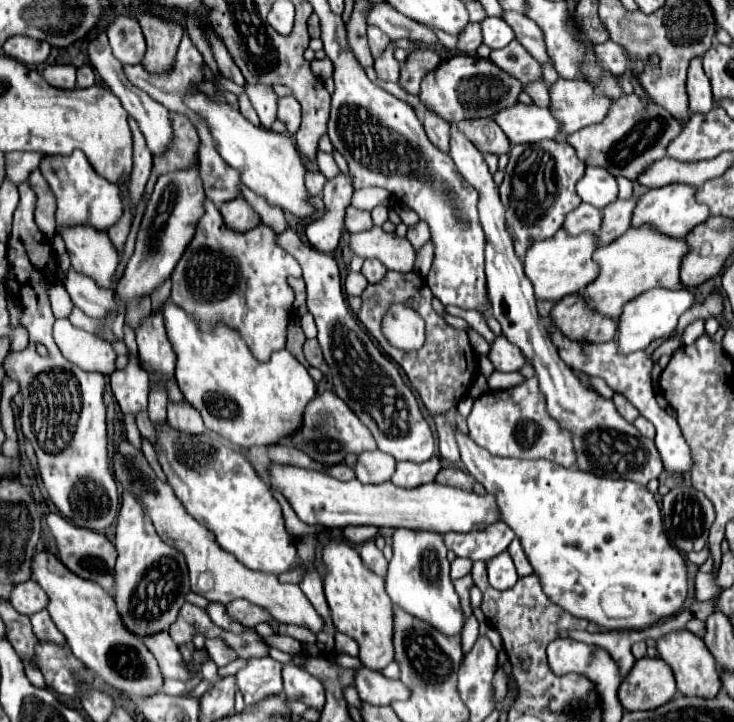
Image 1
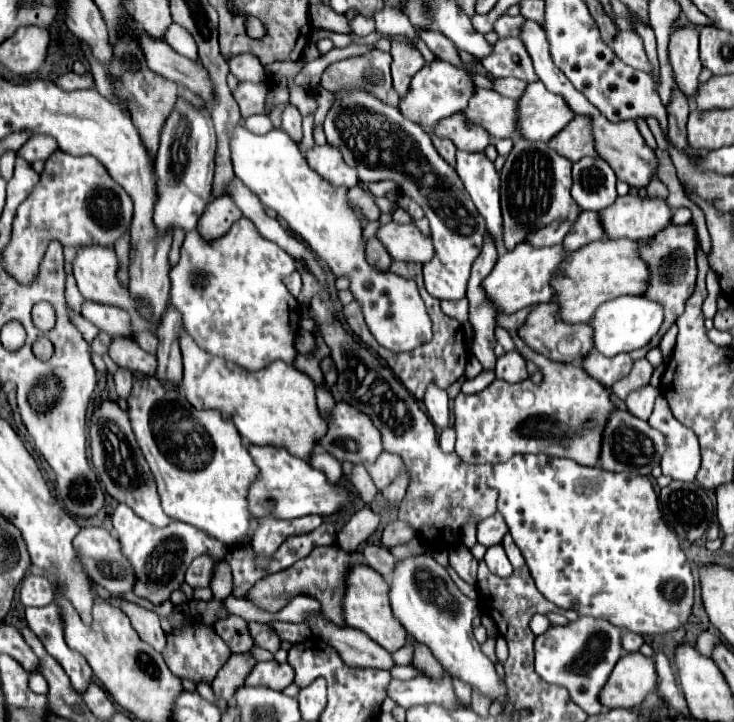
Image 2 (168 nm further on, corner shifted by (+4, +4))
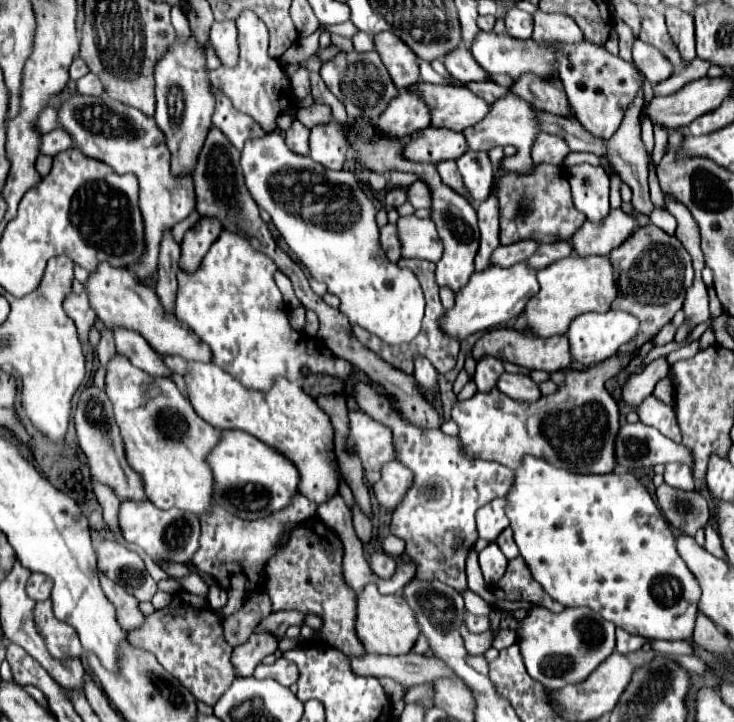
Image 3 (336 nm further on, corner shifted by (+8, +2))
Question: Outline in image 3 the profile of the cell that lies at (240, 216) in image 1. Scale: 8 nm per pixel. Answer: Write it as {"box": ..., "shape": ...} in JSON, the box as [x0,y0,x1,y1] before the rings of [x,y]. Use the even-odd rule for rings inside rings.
{"box":[180,217,222,271],"shape":[[[202,217],[186,235],[182,241],[182,257],[180,265],[188,271],[194,271],[198,263],[208,253],[210,245],[218,239],[222,233],[222,223],[216,217]]]}

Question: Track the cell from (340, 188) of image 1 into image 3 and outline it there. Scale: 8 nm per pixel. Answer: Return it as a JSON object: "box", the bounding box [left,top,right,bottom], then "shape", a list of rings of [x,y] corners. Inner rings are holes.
{"box":[310,123,348,171],"shape":[[[328,123],[312,127],[310,131],[310,157],[326,169],[340,171],[348,153],[346,133],[342,125]]]}

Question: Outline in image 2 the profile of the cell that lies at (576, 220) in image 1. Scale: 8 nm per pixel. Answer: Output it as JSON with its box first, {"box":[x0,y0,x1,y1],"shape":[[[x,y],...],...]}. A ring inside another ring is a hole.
{"box":[526,221,572,247],"shape":[[[558,221],[558,223],[550,223],[548,227],[534,231],[526,237],[526,243],[534,245],[534,247],[550,247],[550,245],[560,245],[562,239],[566,237],[568,229],[572,227],[572,223],[566,221]]]}

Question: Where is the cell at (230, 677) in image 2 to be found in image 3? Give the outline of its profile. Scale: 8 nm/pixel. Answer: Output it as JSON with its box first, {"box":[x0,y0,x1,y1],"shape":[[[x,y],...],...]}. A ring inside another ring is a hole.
{"box":[232,633,278,677],"shape":[[[252,633],[248,643],[234,647],[232,651],[232,665],[236,669],[236,677],[250,677],[254,667],[278,649],[278,641],[266,633]]]}

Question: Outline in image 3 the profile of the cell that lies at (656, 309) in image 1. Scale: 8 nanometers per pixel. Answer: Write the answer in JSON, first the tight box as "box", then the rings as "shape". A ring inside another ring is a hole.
{"box":[568,311,640,367],"shape":[[[606,311],[606,313],[584,313],[580,317],[576,317],[568,329],[568,339],[570,339],[570,351],[572,351],[572,359],[590,367],[596,363],[606,361],[608,357],[616,355],[616,351],[620,349],[620,345],[630,343],[632,339],[636,339],[640,329],[640,321],[626,311]]]}

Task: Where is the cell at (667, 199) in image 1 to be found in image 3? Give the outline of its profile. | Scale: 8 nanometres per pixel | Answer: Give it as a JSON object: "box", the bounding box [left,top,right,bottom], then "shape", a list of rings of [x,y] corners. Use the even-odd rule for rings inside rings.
{"box":[572,209,640,257],"shape":[[[612,209],[610,215],[598,223],[586,219],[582,229],[574,233],[572,245],[574,251],[582,257],[610,255],[610,251],[622,245],[638,227],[640,225],[636,215],[628,215],[622,209]]]}

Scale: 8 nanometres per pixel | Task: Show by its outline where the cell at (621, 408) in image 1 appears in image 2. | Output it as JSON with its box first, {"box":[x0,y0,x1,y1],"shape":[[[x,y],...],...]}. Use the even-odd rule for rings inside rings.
{"box":[612,359,652,399],"shape":[[[642,359],[642,363],[634,363],[634,369],[626,377],[622,377],[612,385],[612,393],[616,393],[620,399],[626,399],[630,391],[646,385],[650,381],[650,375],[652,375],[652,365],[648,363],[648,359]]]}

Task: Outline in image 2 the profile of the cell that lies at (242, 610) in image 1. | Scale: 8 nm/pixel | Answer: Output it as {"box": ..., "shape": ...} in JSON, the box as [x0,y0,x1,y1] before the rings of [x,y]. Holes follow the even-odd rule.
{"box":[246,545,366,627],"shape":[[[324,545],[324,547],[314,547],[312,553],[300,561],[296,561],[292,567],[282,569],[278,573],[272,573],[264,579],[260,579],[246,595],[246,599],[254,601],[260,609],[266,609],[270,613],[280,611],[286,603],[290,603],[292,597],[296,595],[308,595],[316,601],[320,601],[322,605],[322,615],[326,615],[326,619],[330,623],[336,623],[338,627],[344,627],[346,621],[342,617],[342,597],[344,597],[344,589],[346,589],[346,573],[354,567],[354,565],[364,565],[366,559],[360,551],[356,553],[346,553],[344,549],[340,549],[338,545]]]}

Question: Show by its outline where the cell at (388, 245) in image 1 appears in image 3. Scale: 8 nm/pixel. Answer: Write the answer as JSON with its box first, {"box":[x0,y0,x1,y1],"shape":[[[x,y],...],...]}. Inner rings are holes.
{"box":[396,215,442,261],"shape":[[[410,215],[410,217],[400,217],[396,227],[402,245],[400,249],[402,257],[414,257],[426,261],[438,261],[442,257],[442,241],[438,239],[432,221]]]}

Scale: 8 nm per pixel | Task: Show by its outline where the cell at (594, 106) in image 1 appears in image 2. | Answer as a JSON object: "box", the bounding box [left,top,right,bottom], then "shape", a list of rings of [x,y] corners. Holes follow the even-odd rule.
{"box":[518,81,574,141],"shape":[[[542,81],[530,83],[518,99],[518,133],[530,141],[550,141],[566,123],[574,119],[560,95],[546,91]]]}

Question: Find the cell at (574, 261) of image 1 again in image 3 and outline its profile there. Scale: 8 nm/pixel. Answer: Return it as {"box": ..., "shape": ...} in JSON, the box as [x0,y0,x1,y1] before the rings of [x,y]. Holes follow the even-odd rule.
{"box":[442,261,540,339],"shape":[[[520,261],[512,267],[490,265],[486,271],[474,273],[468,285],[456,293],[456,305],[454,309],[446,311],[446,317],[442,319],[442,329],[452,337],[466,339],[472,333],[508,323],[508,319],[516,319],[524,313],[526,303],[538,293],[538,289],[540,285],[536,281],[536,271],[530,263]]]}

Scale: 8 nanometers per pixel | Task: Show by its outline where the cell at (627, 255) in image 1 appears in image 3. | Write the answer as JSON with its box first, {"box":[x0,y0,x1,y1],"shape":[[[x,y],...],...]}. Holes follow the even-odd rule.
{"box":[524,253,618,337],"shape":[[[572,253],[570,257],[564,257],[562,261],[556,261],[546,269],[540,269],[538,283],[540,283],[540,291],[534,297],[534,301],[526,305],[524,315],[526,315],[526,329],[540,337],[566,333],[570,321],[574,321],[574,317],[582,313],[608,311],[618,295],[618,285],[614,281],[614,267],[610,265],[608,257],[600,257],[600,255],[580,257]]]}

